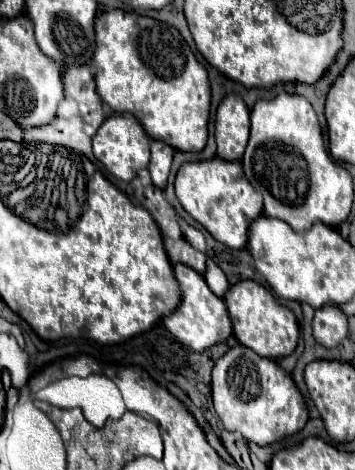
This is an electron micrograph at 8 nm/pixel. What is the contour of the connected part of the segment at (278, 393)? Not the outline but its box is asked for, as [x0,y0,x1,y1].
[212,345,308,445]

